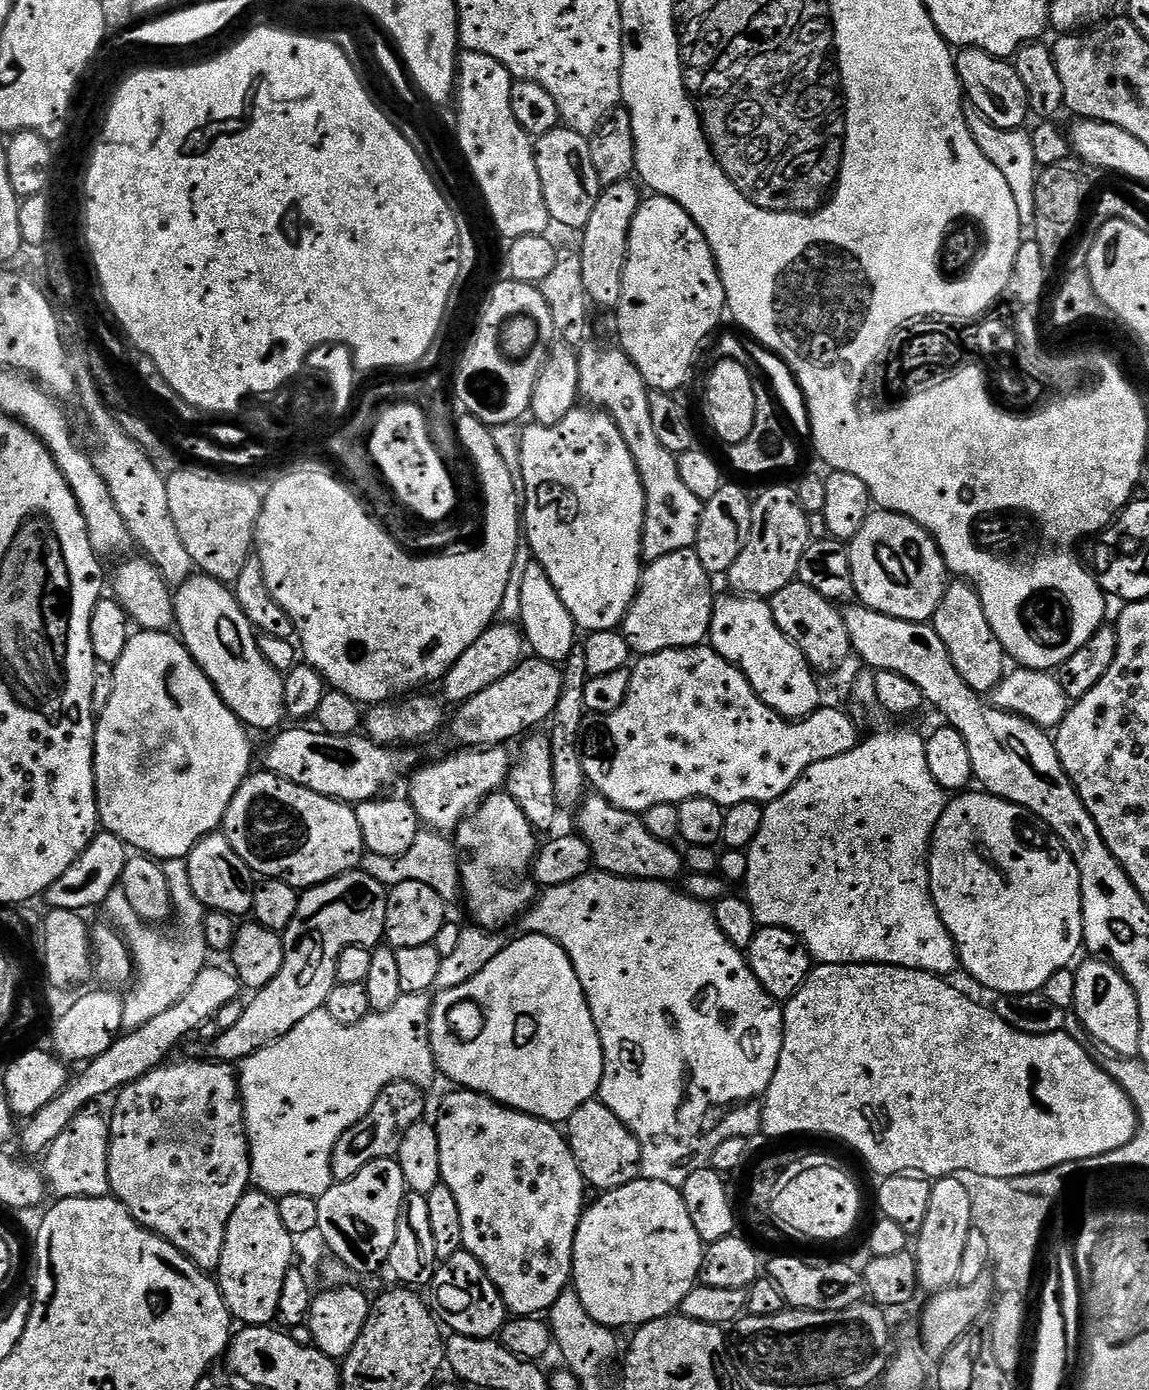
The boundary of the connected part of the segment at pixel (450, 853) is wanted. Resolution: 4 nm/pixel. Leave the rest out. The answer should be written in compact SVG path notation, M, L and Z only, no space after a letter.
M435 830L420 831L414 838L414 846L410 846L410 850L406 850L406 854L401 856L383 856L368 852L362 868L388 890L402 882L422 882L429 884L446 902L459 901L462 896L460 865L455 843L447 835Z

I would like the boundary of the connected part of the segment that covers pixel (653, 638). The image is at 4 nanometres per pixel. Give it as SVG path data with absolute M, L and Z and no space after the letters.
M695 548L678 550L674 554L666 554L666 558L651 561L641 575L640 588L622 625L624 637L633 653L637 657L642 657L658 654L662 650L695 648L703 645L708 640L712 621L714 591L712 592L711 582L713 583L709 572L702 566L702 562L698 562Z

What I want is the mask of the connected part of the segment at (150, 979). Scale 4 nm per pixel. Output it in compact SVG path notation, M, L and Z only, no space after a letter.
M170 859L161 863L161 868L169 883L171 902L173 907L174 927L170 932L149 924L138 918L134 908L126 899L126 892L121 886L116 885L114 890L107 895L107 900L102 905L107 911L109 921L121 932L128 942L133 956L133 965L136 971L134 990L126 992L124 996L122 1026L123 1033L133 1032L141 1028L150 1019L168 1010L174 1002L181 1000L190 986L194 984L198 974L207 967L207 956L210 949L205 938L204 918L206 909L194 894L190 883L188 864L185 859Z

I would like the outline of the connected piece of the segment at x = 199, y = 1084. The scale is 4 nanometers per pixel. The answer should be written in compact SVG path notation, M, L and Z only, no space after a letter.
M180 1060L177 1064L165 1062L159 1068L148 1072L134 1083L127 1084L115 1097L116 1109L110 1115L109 1134L109 1186L111 1195L126 1206L126 1210L143 1228L149 1228L166 1242L170 1242L186 1258L190 1258L204 1272L215 1273L222 1258L222 1246L226 1242L226 1226L230 1222L230 1214L234 1214L234 1206L242 1202L244 1193L249 1191L252 1179L252 1159L248 1153L248 1131L244 1125L244 1104L240 1100L240 1082L238 1072L231 1063L206 1060Z

